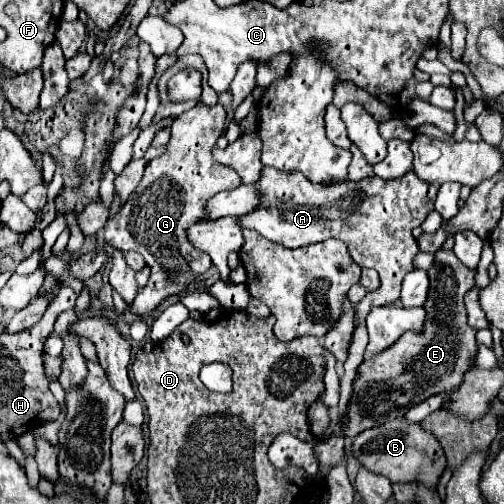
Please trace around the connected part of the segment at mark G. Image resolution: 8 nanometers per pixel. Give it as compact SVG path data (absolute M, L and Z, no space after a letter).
M220 103L214 107L196 105L186 113L178 115L170 129L170 141L166 143L164 155L152 159L144 177L140 179L134 193L128 197L124 207L108 219L104 227L104 243L112 249L136 251L144 255L152 277L144 289L138 291L132 301L132 313L148 317L156 305L170 297L186 291L188 283L204 275L212 267L208 253L198 251L188 241L188 227L200 219L206 219L206 203L220 191L230 191L238 187L240 179L230 169L214 161L212 149L226 127L226 111Z

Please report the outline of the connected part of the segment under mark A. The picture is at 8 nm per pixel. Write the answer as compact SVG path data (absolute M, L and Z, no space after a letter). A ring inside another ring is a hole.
M264 167L258 187L262 187L262 207L240 217L244 227L256 229L262 237L290 249L326 239L340 239L346 243L356 265L372 267L380 275L380 287L374 293L368 293L356 305L356 327L348 347L348 359L342 365L344 375L340 375L340 387L352 387L368 343L364 319L372 307L390 305L398 299L402 279L414 269L412 261L418 253L418 243L412 237L412 229L420 227L428 213L434 211L434 199L440 185L422 183L412 170L402 179L390 183L380 177L370 177L362 183L338 183L324 187L310 183L304 175L298 175L298 171L286 175L282 171L274 171L272 167Z

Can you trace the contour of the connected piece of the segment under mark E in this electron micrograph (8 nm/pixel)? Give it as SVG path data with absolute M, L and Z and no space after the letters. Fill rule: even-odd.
M440 249L428 269L428 279L430 289L424 303L424 327L420 331L406 331L392 347L360 365L360 379L354 385L350 411L342 427L344 435L356 437L364 429L404 417L408 409L432 395L456 391L462 385L466 371L472 369L478 343L476 329L466 321L468 313L464 307L464 295L474 285L474 271L466 271L450 249Z

